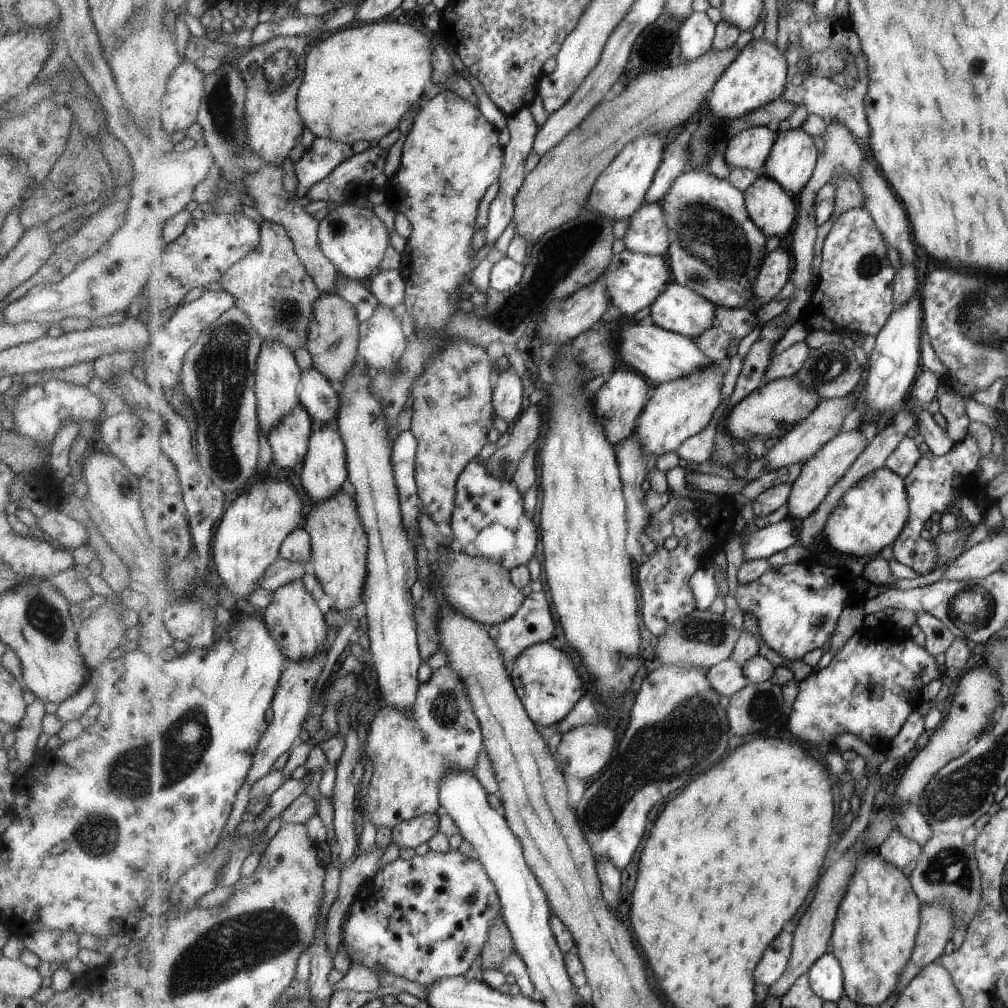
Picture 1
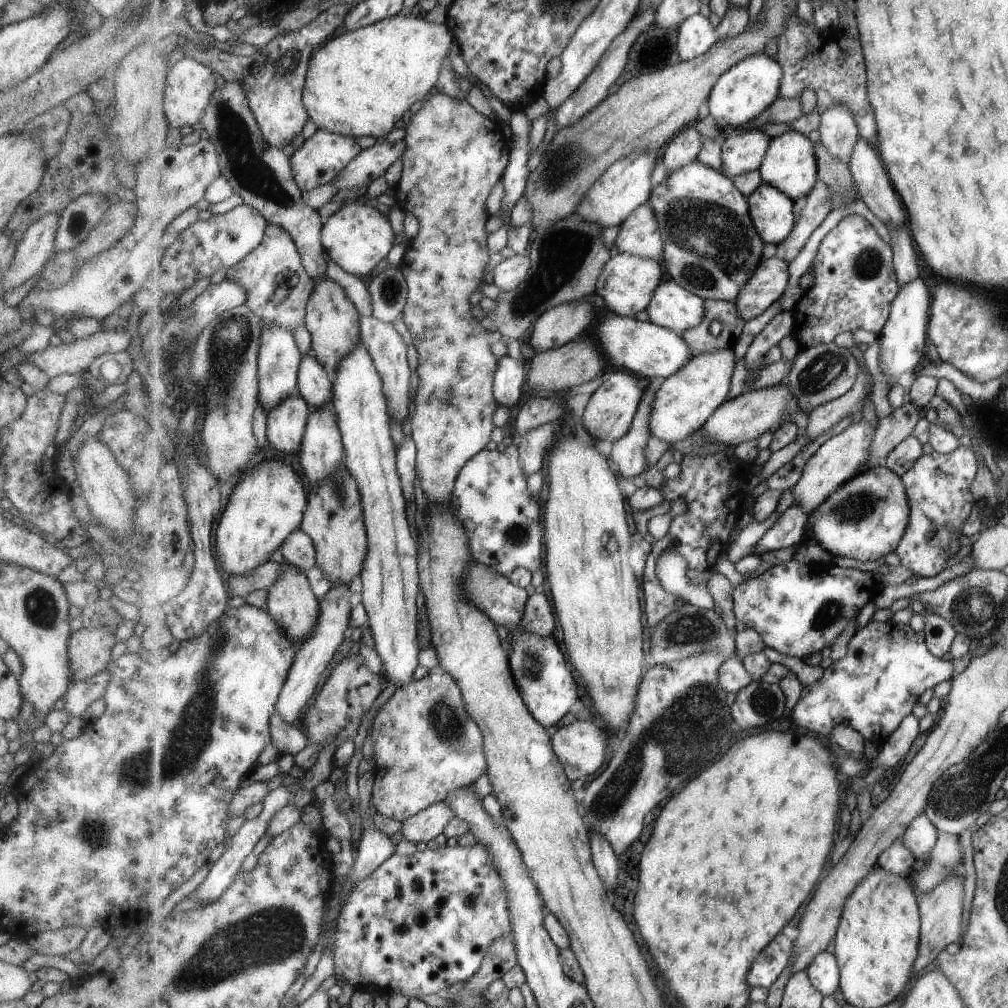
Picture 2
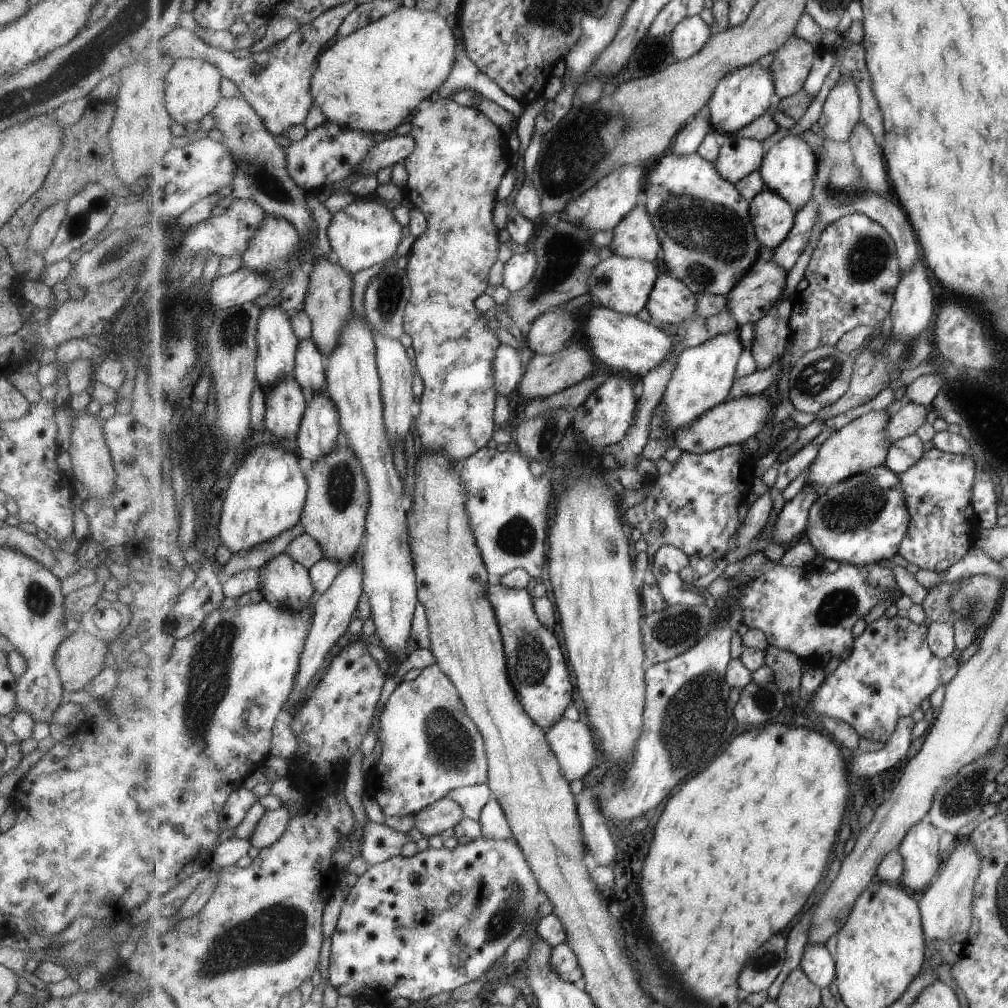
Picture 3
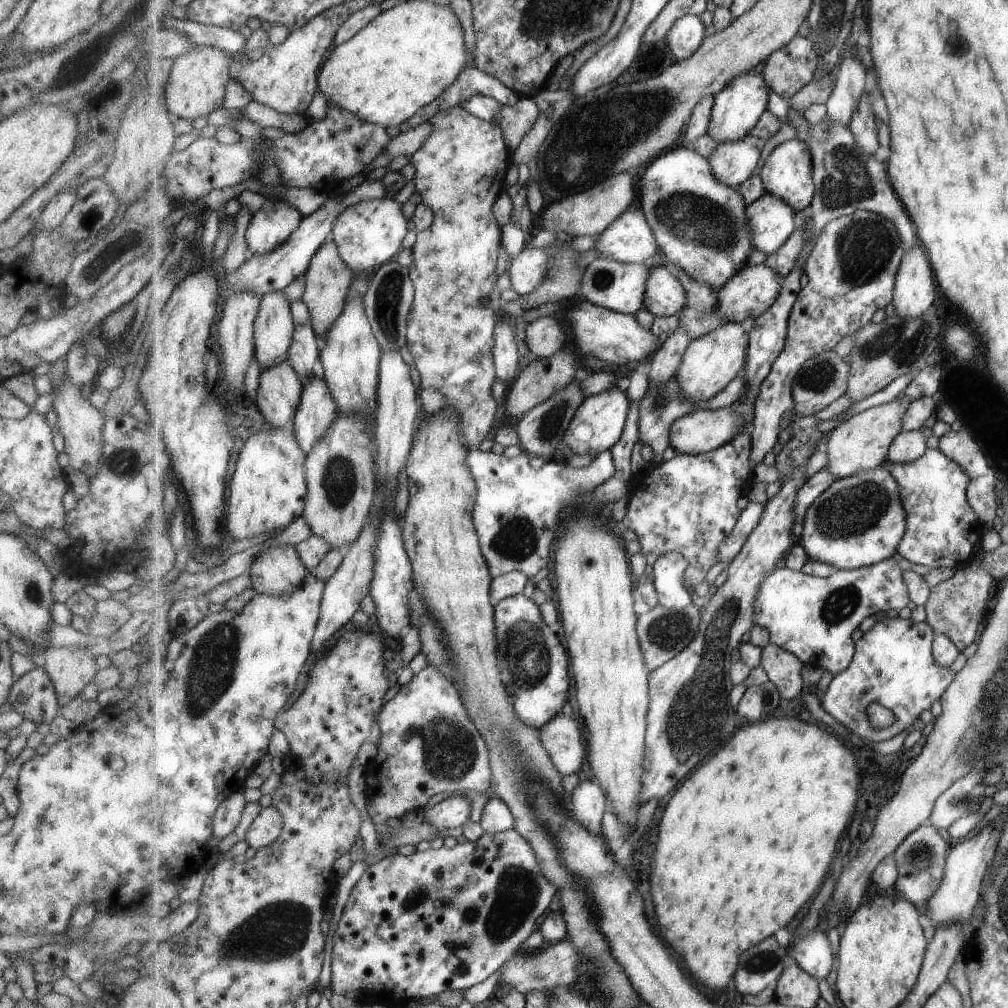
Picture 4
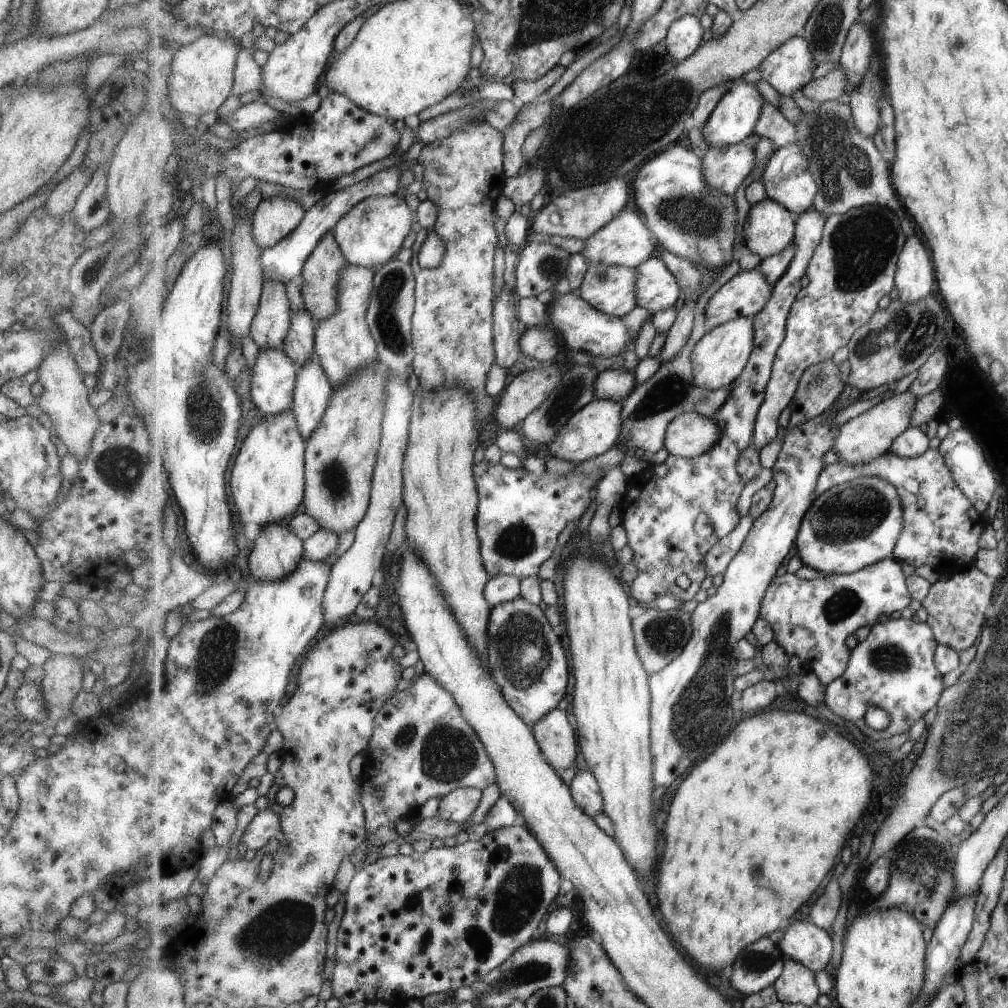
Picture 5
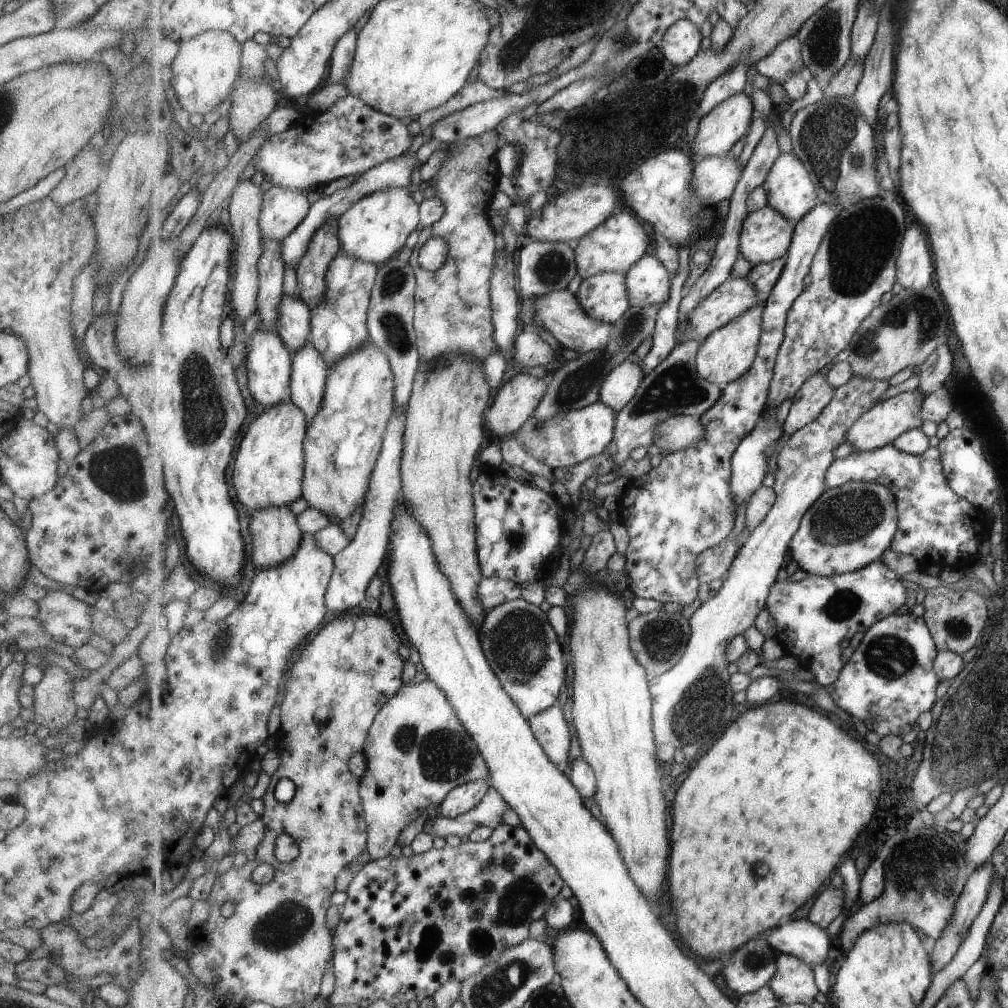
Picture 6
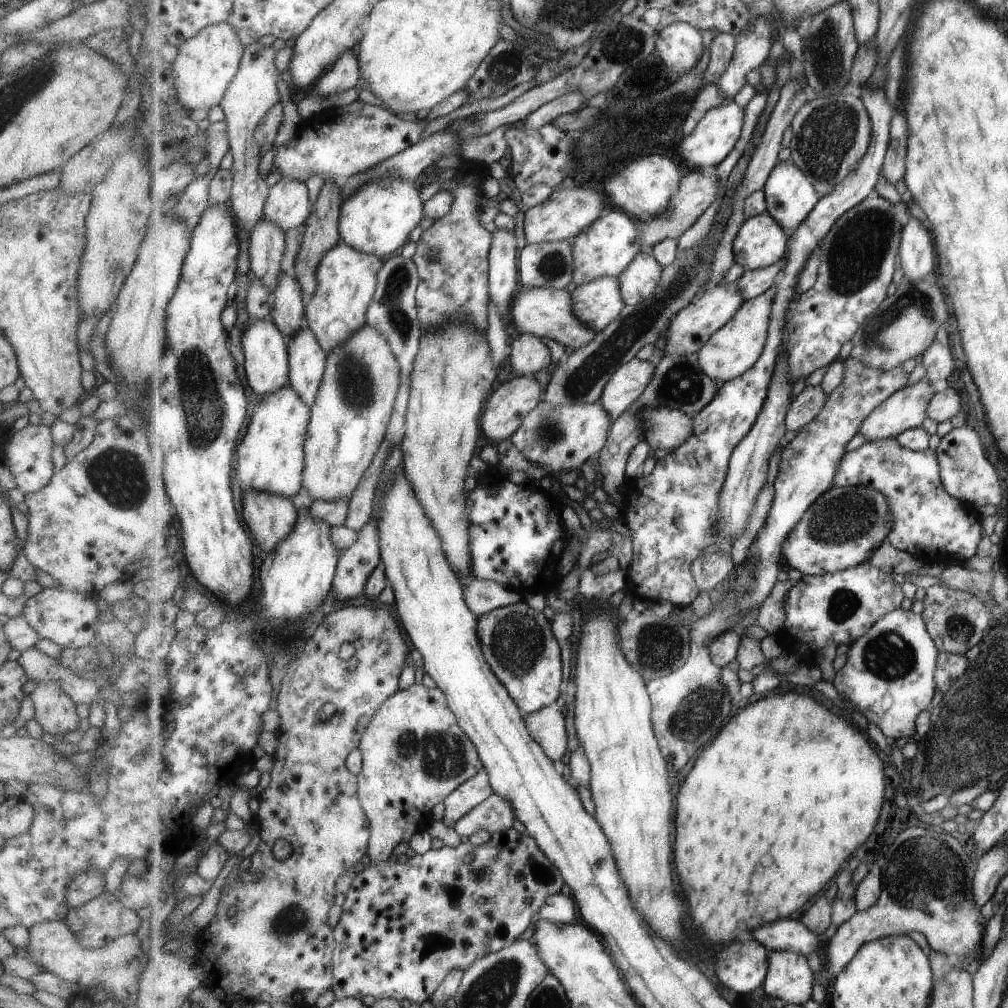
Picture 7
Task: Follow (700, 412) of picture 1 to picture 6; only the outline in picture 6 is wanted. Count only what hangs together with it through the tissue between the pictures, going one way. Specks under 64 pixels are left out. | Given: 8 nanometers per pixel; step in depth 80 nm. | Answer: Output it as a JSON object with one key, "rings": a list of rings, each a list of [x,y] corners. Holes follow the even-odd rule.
{"rings":[[[767,298],[759,301],[758,305],[752,306],[752,309],[746,313],[735,317],[729,324],[716,330],[698,350],[696,360],[698,373],[708,381],[725,387],[741,378],[755,362],[758,355],[760,340],[763,334],[763,317]]]}

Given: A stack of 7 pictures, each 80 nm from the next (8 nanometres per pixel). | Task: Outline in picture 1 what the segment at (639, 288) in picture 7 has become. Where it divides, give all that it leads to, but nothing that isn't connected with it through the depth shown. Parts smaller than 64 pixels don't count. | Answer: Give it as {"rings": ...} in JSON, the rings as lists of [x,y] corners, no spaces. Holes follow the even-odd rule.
{"rings":[[[671,282],[651,306],[651,318],[660,327],[696,338],[714,325],[716,304],[698,292]]]}

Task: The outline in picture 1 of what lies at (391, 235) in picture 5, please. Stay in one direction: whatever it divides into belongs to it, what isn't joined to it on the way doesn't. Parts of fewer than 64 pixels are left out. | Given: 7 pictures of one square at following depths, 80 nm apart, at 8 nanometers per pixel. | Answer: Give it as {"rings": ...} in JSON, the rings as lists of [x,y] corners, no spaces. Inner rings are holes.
{"rings":[[[353,203],[331,207],[331,212],[320,220],[319,238],[323,252],[345,277],[367,280],[381,264],[391,244],[391,234],[385,222],[373,212],[372,206],[354,206]]]}

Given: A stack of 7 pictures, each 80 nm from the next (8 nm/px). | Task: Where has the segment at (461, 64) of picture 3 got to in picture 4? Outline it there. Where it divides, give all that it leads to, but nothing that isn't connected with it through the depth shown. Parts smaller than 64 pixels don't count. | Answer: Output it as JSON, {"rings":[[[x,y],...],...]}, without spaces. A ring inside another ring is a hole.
{"rings":[[[477,66],[466,67],[459,78],[439,98],[421,108],[415,117],[410,118],[409,126],[413,128],[416,124],[431,121],[441,111],[463,107],[462,104],[477,95],[497,99],[504,106],[517,104],[521,97],[521,94],[509,88],[501,79],[483,72]]]}

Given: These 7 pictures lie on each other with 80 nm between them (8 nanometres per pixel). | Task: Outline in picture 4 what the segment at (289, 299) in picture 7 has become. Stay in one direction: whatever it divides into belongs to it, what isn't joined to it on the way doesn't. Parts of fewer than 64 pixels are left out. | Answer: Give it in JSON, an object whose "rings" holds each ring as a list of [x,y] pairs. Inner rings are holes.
{"rings":[[[311,320],[309,323],[296,326],[291,346],[289,362],[303,378],[303,382],[307,382],[315,375],[322,375],[321,348]]]}

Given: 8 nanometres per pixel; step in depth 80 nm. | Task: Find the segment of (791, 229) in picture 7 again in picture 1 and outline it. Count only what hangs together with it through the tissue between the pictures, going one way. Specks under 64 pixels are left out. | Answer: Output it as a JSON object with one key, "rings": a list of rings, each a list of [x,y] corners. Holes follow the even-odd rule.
{"rings":[[[801,129],[785,132],[780,131],[777,142],[774,144],[771,154],[762,170],[764,174],[774,178],[796,197],[806,188],[807,183],[814,176],[816,166],[818,165],[821,150],[815,146],[813,137],[813,135],[803,132]]]}

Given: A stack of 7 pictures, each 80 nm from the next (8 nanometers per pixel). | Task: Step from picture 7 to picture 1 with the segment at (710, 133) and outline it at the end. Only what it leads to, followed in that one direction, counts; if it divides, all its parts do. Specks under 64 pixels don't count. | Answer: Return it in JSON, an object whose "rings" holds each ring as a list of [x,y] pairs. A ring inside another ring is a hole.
{"rings":[[[753,39],[745,46],[739,58],[736,58],[730,64],[730,68],[723,73],[707,103],[711,112],[719,118],[725,121],[737,121],[738,118],[762,109],[781,98],[787,84],[787,74],[789,74],[789,66],[785,53],[783,54],[774,43]]]}

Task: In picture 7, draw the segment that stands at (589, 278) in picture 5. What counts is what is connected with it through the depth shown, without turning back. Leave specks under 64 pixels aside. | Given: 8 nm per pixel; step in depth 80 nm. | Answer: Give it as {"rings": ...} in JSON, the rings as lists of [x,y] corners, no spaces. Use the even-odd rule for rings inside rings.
{"rings":[[[599,277],[576,286],[571,294],[574,313],[597,331],[609,326],[627,305],[622,299],[618,277]]]}

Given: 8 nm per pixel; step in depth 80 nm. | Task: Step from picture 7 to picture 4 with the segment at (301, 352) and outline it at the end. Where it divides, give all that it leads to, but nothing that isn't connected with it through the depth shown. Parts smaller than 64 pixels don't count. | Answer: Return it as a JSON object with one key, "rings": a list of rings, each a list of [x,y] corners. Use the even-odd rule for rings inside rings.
{"rings":[[[315,375],[304,382],[301,402],[293,420],[293,431],[306,455],[310,455],[318,441],[329,433],[338,408],[323,375]]]}

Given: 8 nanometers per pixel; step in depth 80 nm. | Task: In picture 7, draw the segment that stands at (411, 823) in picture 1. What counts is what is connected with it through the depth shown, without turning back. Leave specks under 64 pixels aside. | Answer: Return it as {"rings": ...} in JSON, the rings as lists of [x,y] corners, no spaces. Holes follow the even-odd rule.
{"rings":[[[484,768],[446,798],[446,815],[443,823],[453,828],[466,814],[485,802],[493,793],[494,786],[491,786],[490,774]]]}

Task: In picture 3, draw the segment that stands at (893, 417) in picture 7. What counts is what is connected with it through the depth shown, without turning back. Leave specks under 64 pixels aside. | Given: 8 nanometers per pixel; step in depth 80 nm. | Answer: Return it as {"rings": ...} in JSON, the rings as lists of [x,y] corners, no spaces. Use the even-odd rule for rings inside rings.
{"rings":[[[889,408],[874,410],[852,420],[847,426],[838,430],[821,446],[817,458],[812,464],[811,473],[805,485],[813,485],[818,498],[834,484],[861,474],[870,468],[885,465],[892,442],[888,437],[888,425],[893,413]]]}

